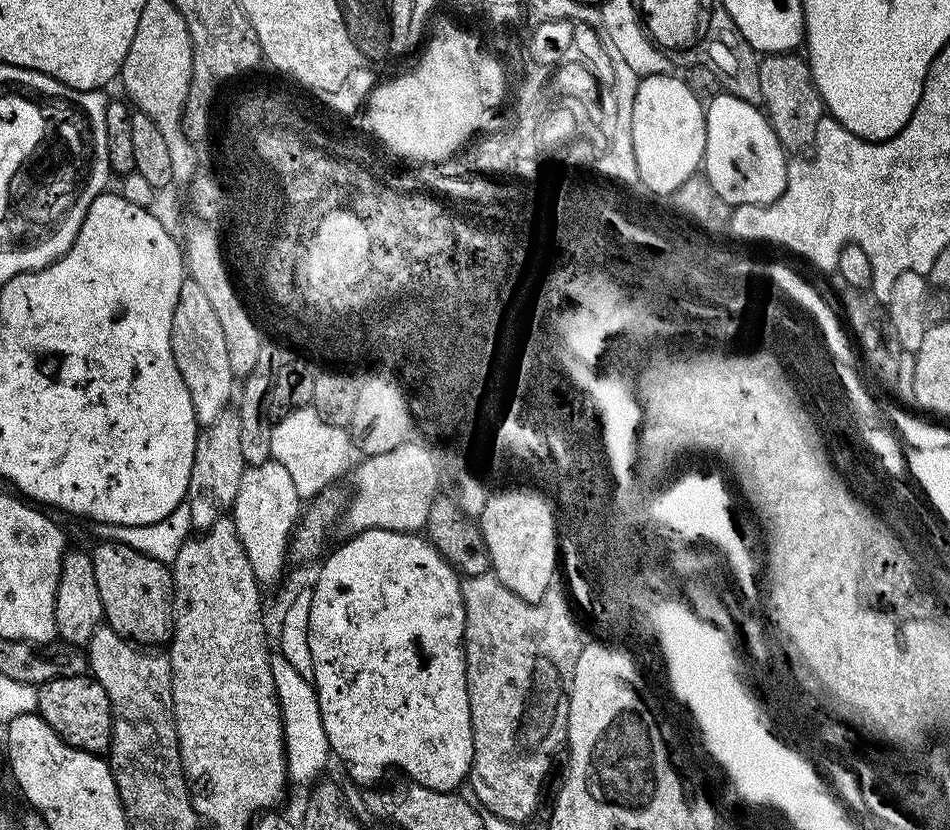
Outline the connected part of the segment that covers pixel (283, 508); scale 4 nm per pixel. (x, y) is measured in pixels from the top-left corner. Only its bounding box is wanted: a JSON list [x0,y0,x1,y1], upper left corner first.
[230,459,302,584]

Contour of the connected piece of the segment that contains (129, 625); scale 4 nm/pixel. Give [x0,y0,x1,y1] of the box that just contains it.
[90,541,172,646]

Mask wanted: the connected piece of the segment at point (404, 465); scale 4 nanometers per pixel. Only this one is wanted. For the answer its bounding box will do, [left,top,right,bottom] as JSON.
[342,442,441,533]

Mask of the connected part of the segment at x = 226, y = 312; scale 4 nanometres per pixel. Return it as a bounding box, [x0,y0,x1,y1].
[182,227,266,378]

